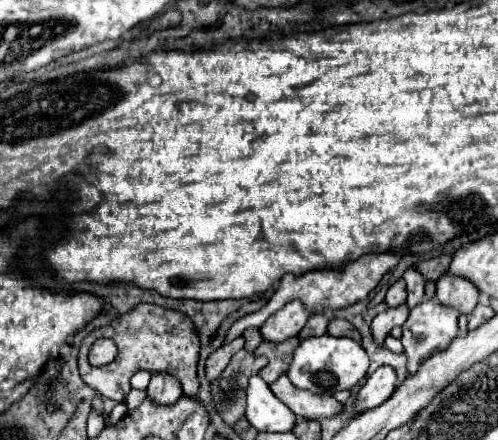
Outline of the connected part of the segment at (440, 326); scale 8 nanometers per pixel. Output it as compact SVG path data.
M423 301L411 311L407 323L403 323L403 337L401 337L401 343L405 347L405 355L407 355L409 373L415 373L425 359L429 359L431 355L435 355L439 351L445 351L449 347L449 343L459 333L457 317L459 317L459 313L455 309L443 307L437 301Z

